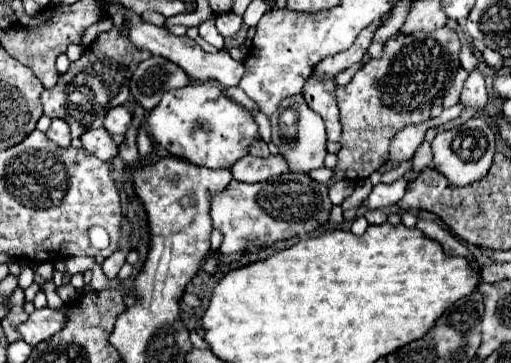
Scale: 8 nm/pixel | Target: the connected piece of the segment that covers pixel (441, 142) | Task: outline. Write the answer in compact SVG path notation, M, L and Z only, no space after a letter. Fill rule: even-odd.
M450 129L450 131L440 131L432 145L432 163L434 167L454 185L454 187L466 187L472 185L474 181L480 181L490 165L492 165L492 155L494 155L494 139L490 139L490 145L486 147L486 151L482 153L480 159L476 161L464 161L454 149L452 149L452 141L466 129Z

